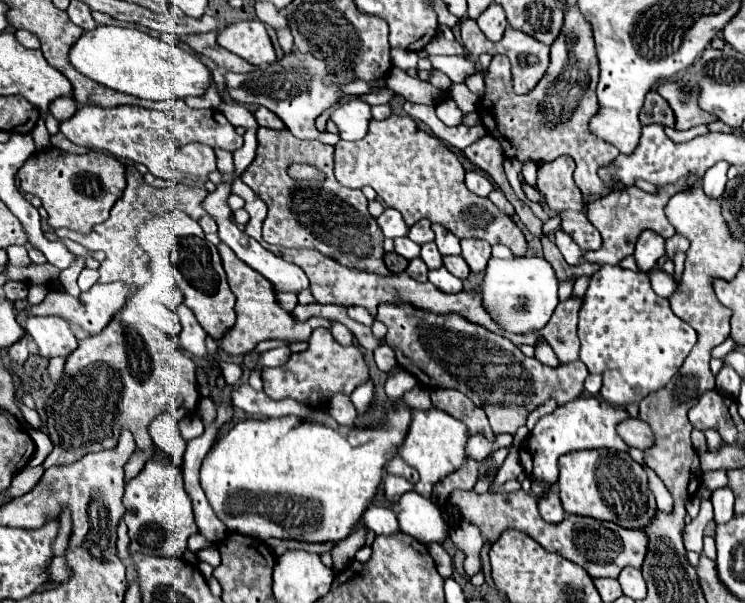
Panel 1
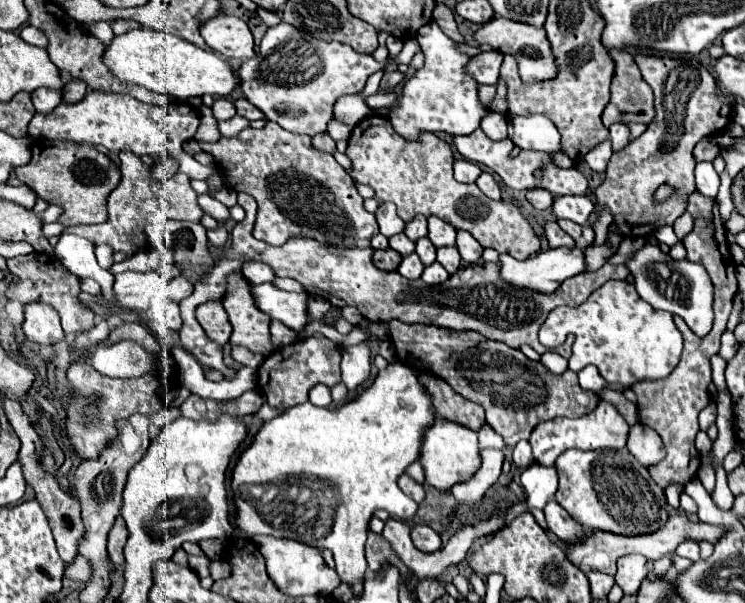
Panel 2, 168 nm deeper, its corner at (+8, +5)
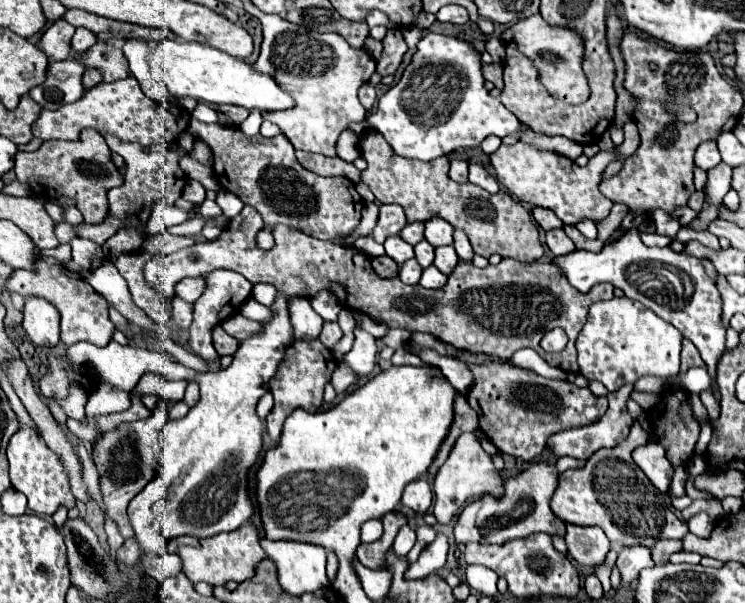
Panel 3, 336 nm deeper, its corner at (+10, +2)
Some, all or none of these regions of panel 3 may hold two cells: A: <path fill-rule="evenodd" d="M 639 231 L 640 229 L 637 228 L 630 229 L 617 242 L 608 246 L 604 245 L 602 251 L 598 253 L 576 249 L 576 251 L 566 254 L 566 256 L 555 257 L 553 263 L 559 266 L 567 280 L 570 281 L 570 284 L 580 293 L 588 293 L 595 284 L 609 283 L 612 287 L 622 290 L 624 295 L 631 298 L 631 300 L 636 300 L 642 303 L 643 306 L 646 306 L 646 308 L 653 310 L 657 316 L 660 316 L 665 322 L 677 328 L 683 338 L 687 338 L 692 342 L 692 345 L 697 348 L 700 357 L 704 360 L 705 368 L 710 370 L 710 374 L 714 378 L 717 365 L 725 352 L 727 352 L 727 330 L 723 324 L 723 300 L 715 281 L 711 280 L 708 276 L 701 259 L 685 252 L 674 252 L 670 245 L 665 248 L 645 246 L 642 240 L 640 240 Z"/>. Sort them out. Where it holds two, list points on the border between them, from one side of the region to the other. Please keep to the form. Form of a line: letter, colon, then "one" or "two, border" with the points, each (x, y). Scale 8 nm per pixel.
A: one

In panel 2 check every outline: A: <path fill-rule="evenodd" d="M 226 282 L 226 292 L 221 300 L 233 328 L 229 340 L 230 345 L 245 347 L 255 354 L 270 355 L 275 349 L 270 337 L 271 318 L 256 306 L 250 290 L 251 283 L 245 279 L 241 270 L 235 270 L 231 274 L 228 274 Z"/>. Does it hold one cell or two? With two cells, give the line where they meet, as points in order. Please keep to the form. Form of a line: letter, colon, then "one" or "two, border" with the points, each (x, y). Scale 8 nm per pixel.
A: one

